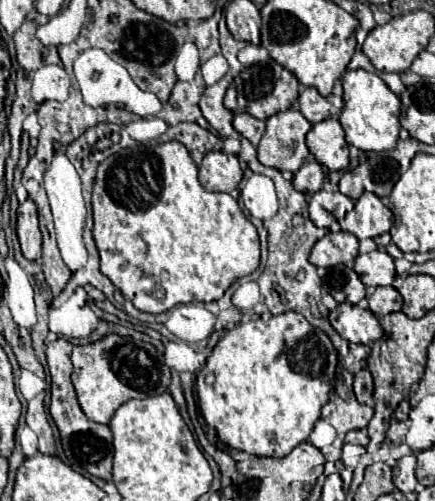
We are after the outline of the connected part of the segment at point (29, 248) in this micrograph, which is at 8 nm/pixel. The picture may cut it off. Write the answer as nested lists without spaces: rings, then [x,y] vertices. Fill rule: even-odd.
[[[27,198],[17,212],[17,236],[27,260],[41,260],[41,232],[37,224],[37,204]]]

